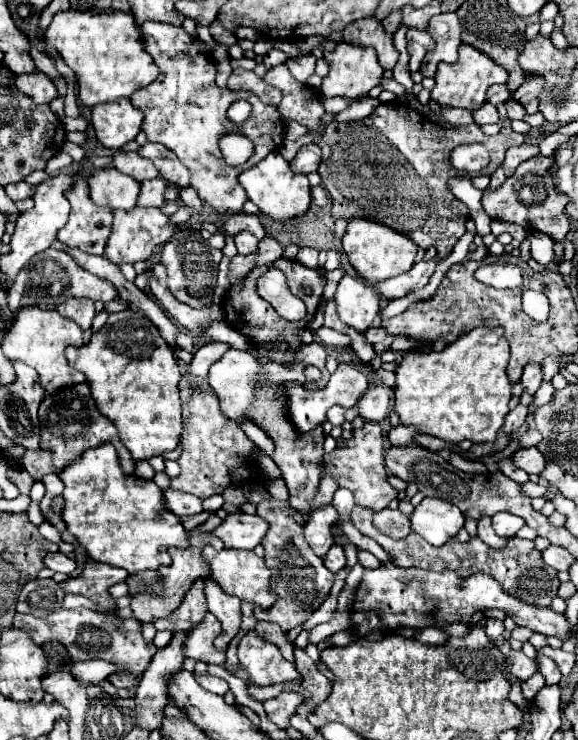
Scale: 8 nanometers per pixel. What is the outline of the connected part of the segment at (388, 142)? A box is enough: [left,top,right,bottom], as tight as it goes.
[264,65,526,257]

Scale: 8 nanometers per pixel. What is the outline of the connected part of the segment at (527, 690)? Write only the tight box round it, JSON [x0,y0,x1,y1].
[522,673,546,699]

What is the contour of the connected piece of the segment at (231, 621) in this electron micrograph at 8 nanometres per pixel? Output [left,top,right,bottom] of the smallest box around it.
[204,577,240,649]

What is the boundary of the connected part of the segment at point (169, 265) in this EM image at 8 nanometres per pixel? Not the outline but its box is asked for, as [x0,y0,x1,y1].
[162,231,222,309]

